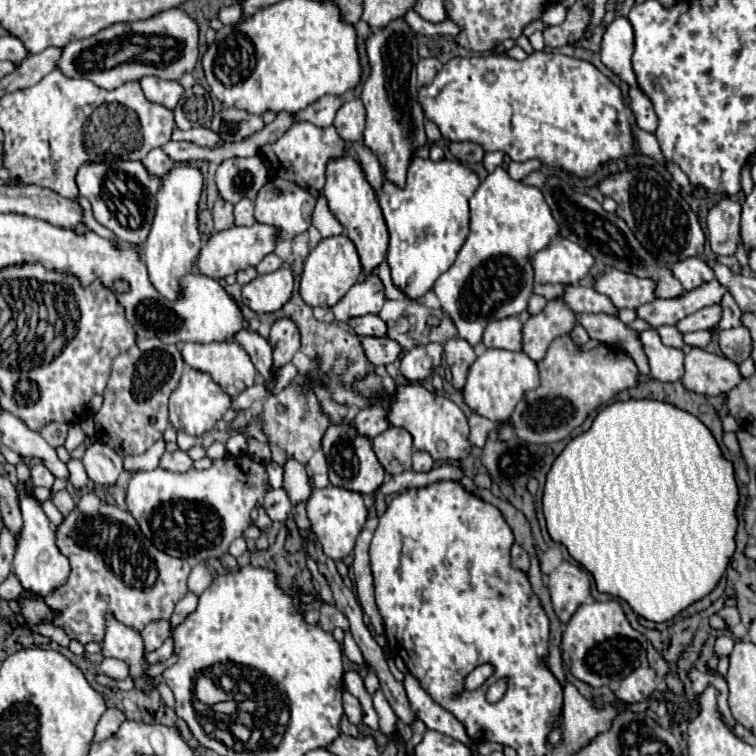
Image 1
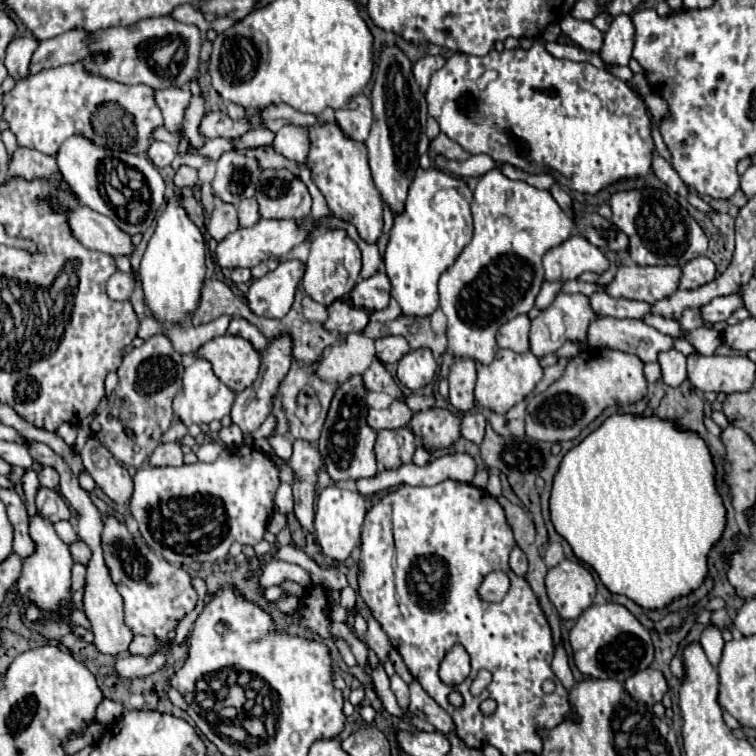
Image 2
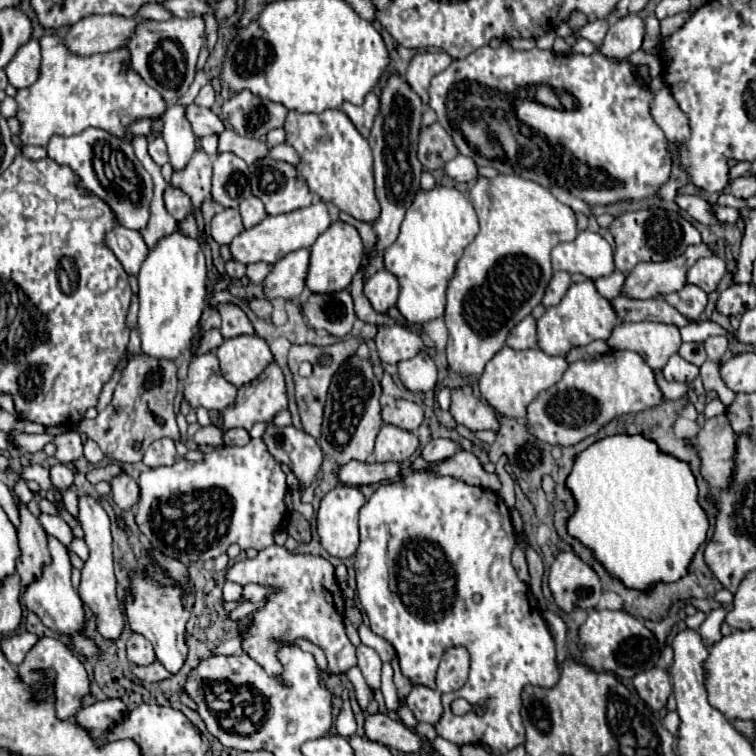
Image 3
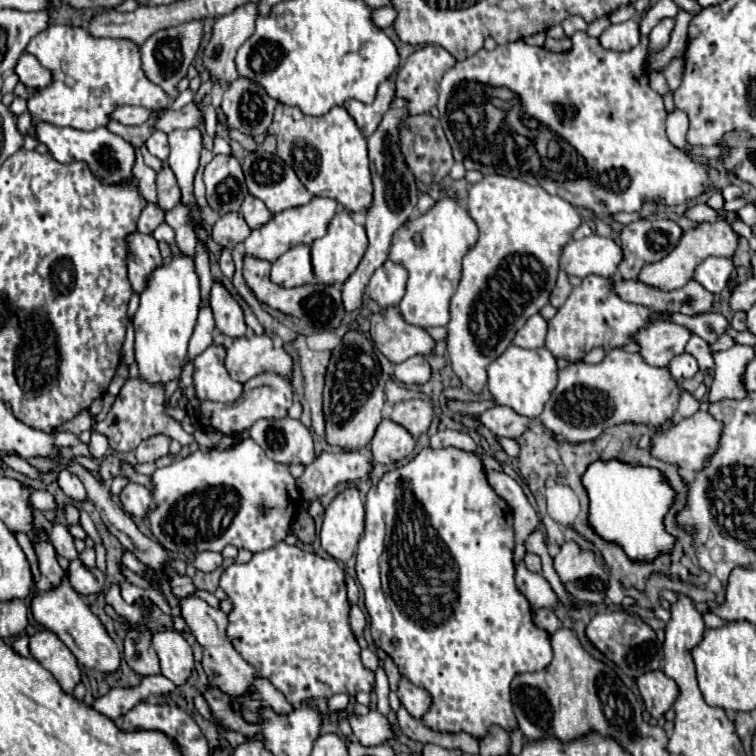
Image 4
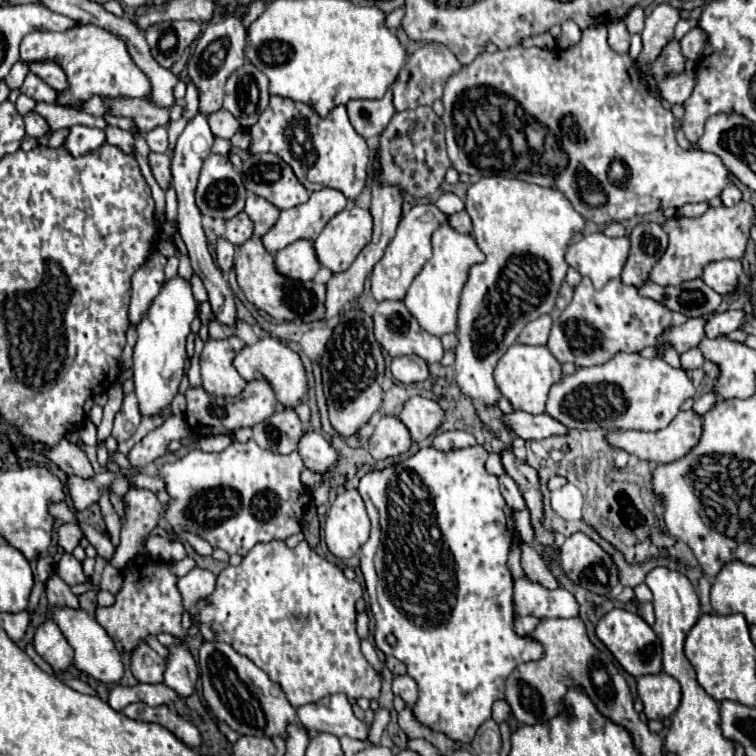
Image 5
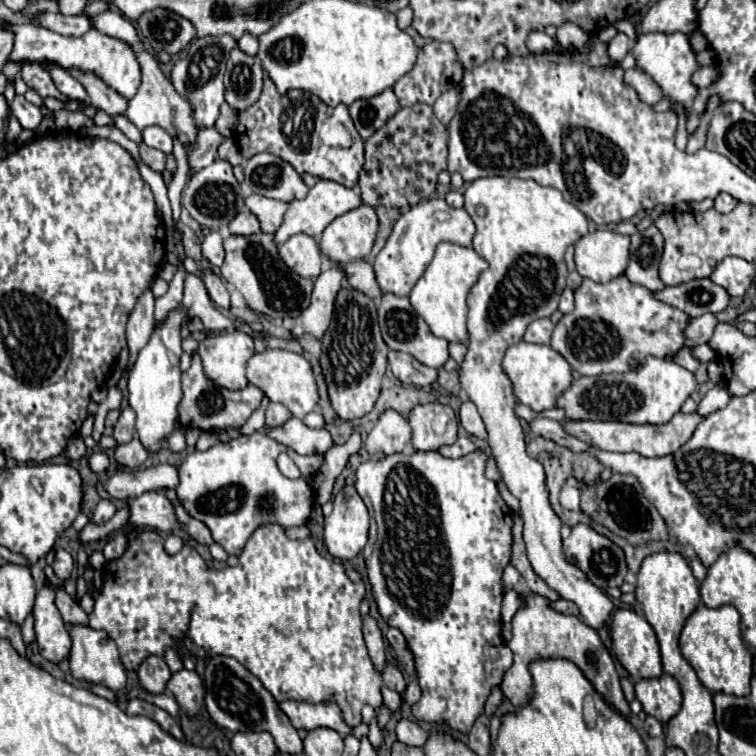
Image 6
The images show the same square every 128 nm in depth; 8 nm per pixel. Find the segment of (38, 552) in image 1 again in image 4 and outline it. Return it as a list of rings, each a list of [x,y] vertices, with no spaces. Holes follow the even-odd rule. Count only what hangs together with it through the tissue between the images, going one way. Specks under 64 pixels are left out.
[[[68,576],[62,578],[60,586],[46,590],[46,592],[38,592],[32,598],[30,610],[32,610],[34,620],[38,624],[42,624],[46,630],[54,632],[70,648],[70,652],[76,656],[76,660],[82,666],[94,668],[100,672],[114,672],[120,666],[120,652],[118,652],[116,644],[106,634],[100,620],[90,612],[90,608],[82,600],[82,596],[70,586]]]

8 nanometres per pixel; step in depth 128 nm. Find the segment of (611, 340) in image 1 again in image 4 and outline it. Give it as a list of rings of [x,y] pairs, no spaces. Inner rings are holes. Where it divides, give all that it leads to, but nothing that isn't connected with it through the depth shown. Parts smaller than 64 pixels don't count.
[[[656,320],[640,328],[632,336],[632,340],[640,346],[640,356],[650,366],[664,368],[668,360],[672,360],[672,356],[678,356],[684,352],[684,346],[690,334],[692,332],[688,332],[688,328],[680,328],[678,324]]]

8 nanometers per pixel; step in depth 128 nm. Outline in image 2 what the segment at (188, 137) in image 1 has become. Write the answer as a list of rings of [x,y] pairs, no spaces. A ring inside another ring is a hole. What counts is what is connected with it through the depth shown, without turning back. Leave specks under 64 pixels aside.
[[[158,128],[154,140],[162,140],[162,142],[168,142],[168,144],[174,144],[176,146],[182,140],[182,134],[180,132],[170,132],[166,128]]]

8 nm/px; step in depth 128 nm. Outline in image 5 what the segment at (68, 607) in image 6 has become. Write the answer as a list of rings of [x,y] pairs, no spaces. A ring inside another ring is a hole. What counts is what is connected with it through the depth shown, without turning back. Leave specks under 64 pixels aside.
[[[54,572],[46,582],[46,596],[50,606],[72,606],[78,608],[78,598],[70,592],[68,584]]]

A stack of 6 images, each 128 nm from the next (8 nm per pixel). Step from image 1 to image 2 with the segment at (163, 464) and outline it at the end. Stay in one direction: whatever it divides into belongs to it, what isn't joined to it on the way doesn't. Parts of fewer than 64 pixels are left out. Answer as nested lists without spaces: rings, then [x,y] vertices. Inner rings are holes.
[[[170,442],[170,444],[160,444],[154,452],[152,458],[148,460],[152,466],[182,466],[184,464],[184,454],[180,444]]]

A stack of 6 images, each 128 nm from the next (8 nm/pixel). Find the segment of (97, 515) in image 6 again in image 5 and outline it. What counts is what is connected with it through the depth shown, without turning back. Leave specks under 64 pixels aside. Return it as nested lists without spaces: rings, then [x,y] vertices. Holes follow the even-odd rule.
[[[110,488],[104,490],[104,494],[100,496],[98,504],[102,508],[102,514],[104,514],[104,520],[106,520],[106,526],[108,526],[108,532],[110,532],[110,540],[114,546],[120,544],[120,528],[122,528],[122,520],[118,518],[118,514],[114,512],[112,504],[110,504]]]

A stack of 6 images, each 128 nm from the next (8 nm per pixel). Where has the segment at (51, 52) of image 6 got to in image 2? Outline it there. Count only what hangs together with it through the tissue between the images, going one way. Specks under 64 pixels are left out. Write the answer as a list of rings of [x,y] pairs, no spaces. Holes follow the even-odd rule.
[[[76,62],[18,80],[16,86],[4,94],[2,118],[16,134],[18,148],[32,148],[48,156],[56,156],[62,142],[74,134],[116,152],[146,154],[154,130],[164,126],[152,92],[146,84],[126,86],[90,76],[82,70],[82,64]]]

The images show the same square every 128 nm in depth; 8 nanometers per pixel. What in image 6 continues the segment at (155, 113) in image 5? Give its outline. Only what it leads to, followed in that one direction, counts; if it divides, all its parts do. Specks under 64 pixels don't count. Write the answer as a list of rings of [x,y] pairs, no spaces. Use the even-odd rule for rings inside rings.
[[[70,72],[74,78],[80,80],[80,84],[86,88],[90,104],[104,110],[110,116],[124,116],[126,108],[128,108],[128,100],[124,96],[120,96],[116,90],[108,88],[98,76],[92,76],[88,72],[88,76],[80,76],[80,72]]]

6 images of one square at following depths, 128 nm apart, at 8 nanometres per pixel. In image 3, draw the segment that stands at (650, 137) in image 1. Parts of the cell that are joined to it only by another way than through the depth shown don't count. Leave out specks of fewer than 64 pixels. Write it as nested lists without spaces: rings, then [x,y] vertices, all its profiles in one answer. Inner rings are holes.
[[[676,196],[676,202],[682,210],[686,210],[692,218],[702,224],[716,224],[718,220],[710,214],[710,204],[698,196]]]

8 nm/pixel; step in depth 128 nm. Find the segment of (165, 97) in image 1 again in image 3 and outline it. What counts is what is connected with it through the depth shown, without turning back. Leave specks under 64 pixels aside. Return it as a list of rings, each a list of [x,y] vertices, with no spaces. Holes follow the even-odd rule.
[[[178,102],[168,104],[162,122],[164,122],[162,138],[168,146],[170,164],[174,170],[182,170],[196,150],[196,136],[186,118],[186,106]]]

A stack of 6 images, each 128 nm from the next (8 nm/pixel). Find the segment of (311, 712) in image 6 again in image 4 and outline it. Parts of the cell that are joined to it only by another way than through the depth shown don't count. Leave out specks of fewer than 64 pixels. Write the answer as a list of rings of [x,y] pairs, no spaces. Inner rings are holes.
[[[336,694],[328,700],[328,708],[330,708],[330,714],[332,714],[332,720],[336,722],[338,720],[338,710],[346,710],[348,706],[348,694]],[[370,710],[366,716],[348,716],[348,718],[356,740],[362,746],[378,746],[396,738],[392,724],[378,710]]]

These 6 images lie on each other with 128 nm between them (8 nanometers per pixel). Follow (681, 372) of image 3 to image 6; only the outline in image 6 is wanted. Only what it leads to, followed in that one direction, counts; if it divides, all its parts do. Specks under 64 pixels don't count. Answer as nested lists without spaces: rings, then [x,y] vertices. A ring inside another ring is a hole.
[[[702,344],[702,346],[692,348],[692,356],[694,356],[694,358],[698,358],[700,362],[710,362],[716,354],[712,352],[712,348],[710,348],[708,344]]]

